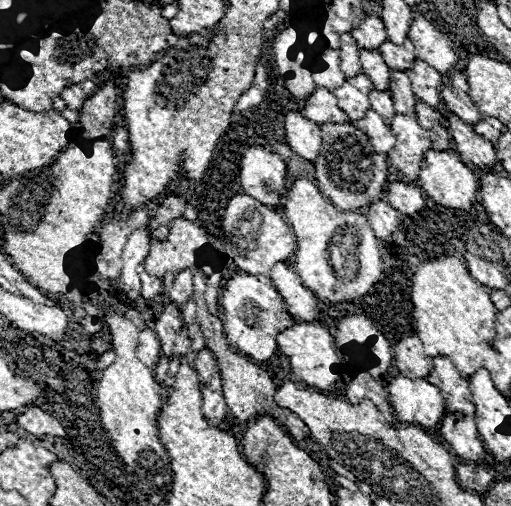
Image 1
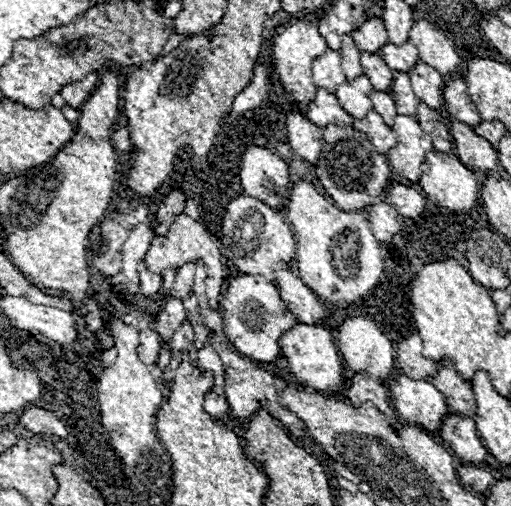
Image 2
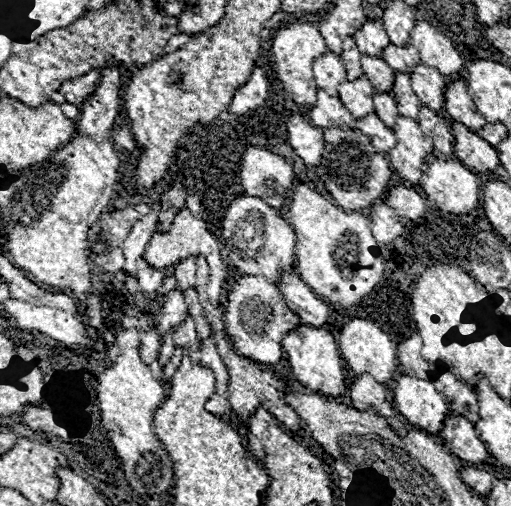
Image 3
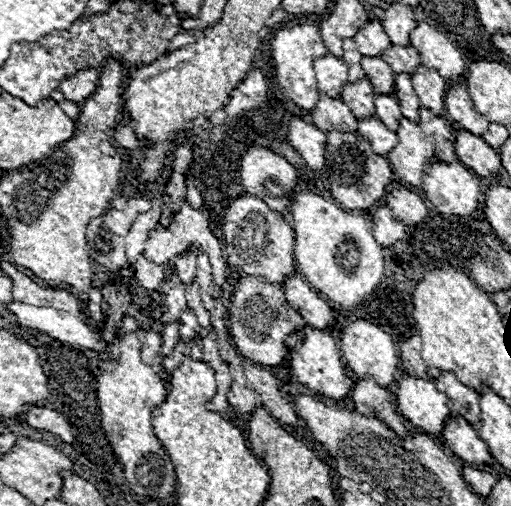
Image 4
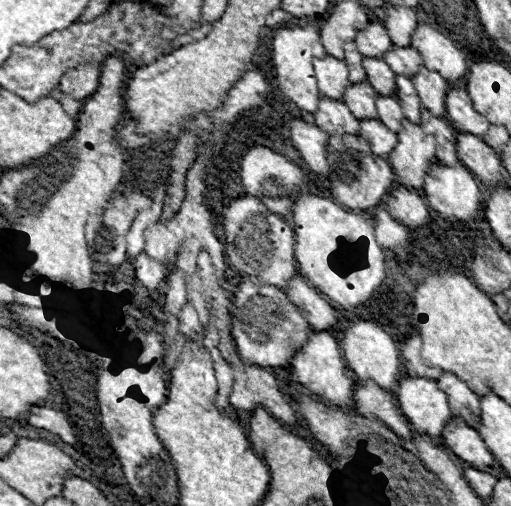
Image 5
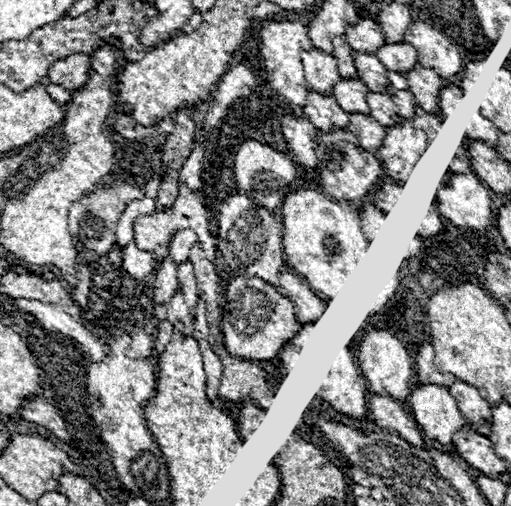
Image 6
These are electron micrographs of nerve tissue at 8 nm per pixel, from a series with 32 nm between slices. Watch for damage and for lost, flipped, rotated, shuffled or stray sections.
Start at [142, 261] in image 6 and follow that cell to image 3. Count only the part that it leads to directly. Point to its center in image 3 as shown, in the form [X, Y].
[151, 282]

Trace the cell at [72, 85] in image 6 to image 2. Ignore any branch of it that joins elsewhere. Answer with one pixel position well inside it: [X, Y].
[76, 94]

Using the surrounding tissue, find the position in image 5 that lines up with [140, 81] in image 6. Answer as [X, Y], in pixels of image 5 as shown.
[150, 87]

